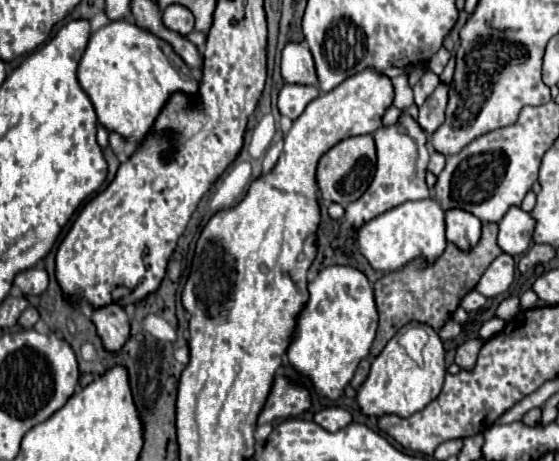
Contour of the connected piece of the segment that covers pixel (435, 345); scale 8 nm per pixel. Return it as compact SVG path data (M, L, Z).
M426 325L426 335L428 335L428 345L422 351L422 357L424 357L422 367L414 359L410 359L408 353L396 343L398 333L386 343L386 347L380 351L380 355L376 355L372 359L370 373L368 373L366 381L360 385L358 395L356 395L356 401L364 415L380 417L384 413L396 413L400 417L410 417L410 415L418 413L420 409L424 409L432 399L438 397L446 375L446 350L442 345L440 335L428 325Z

